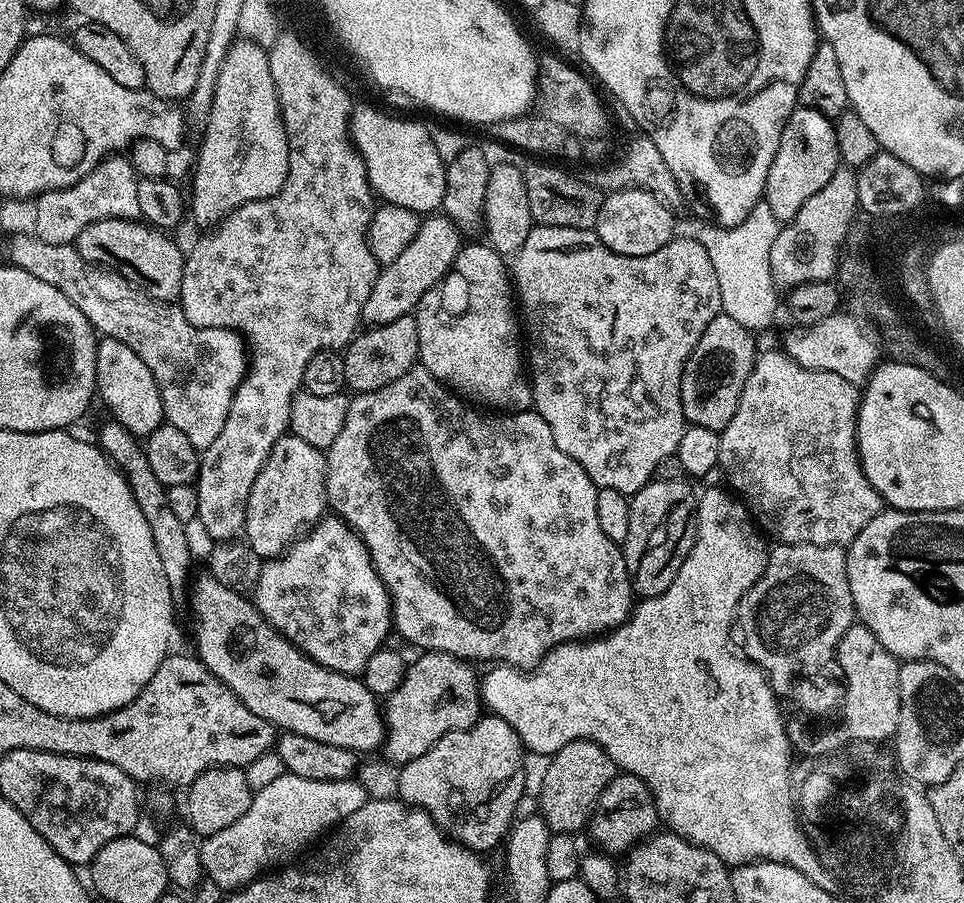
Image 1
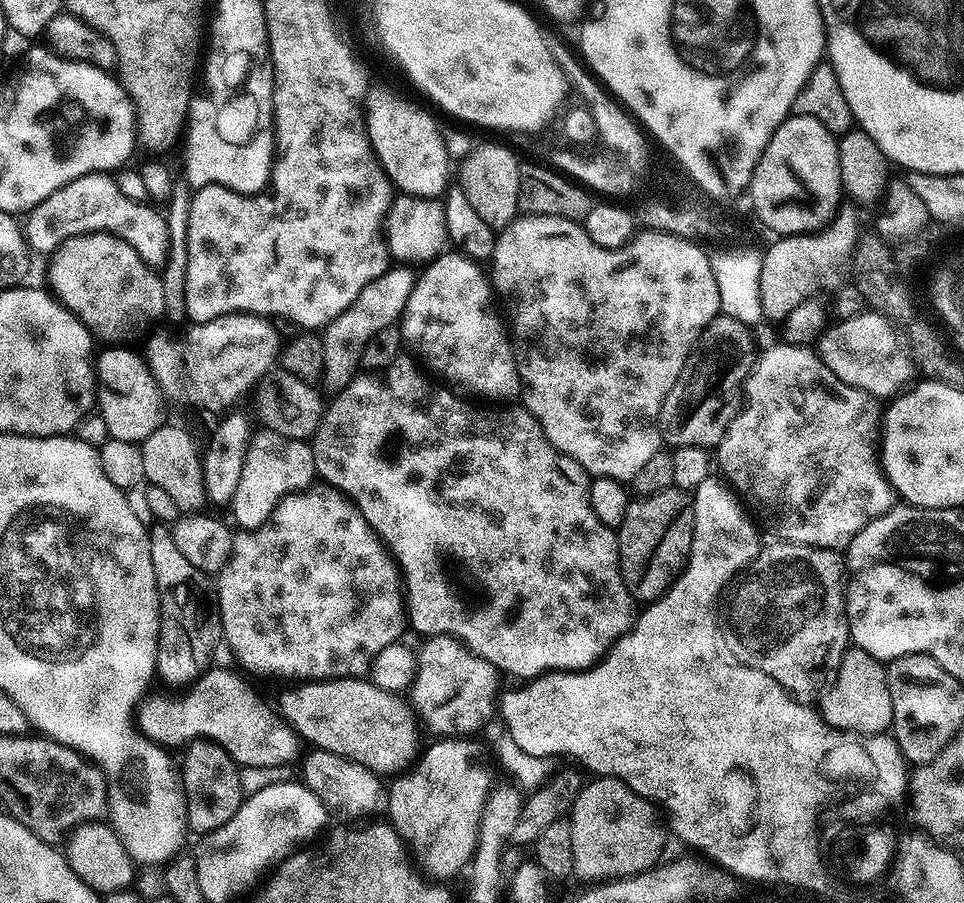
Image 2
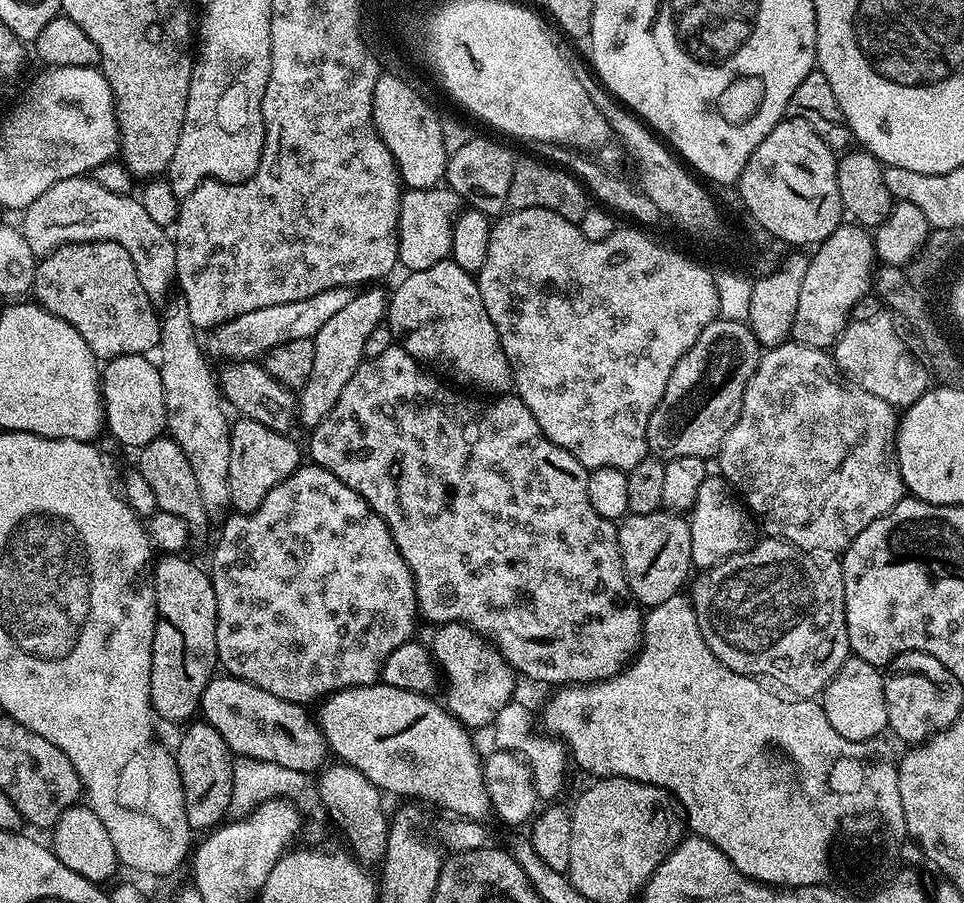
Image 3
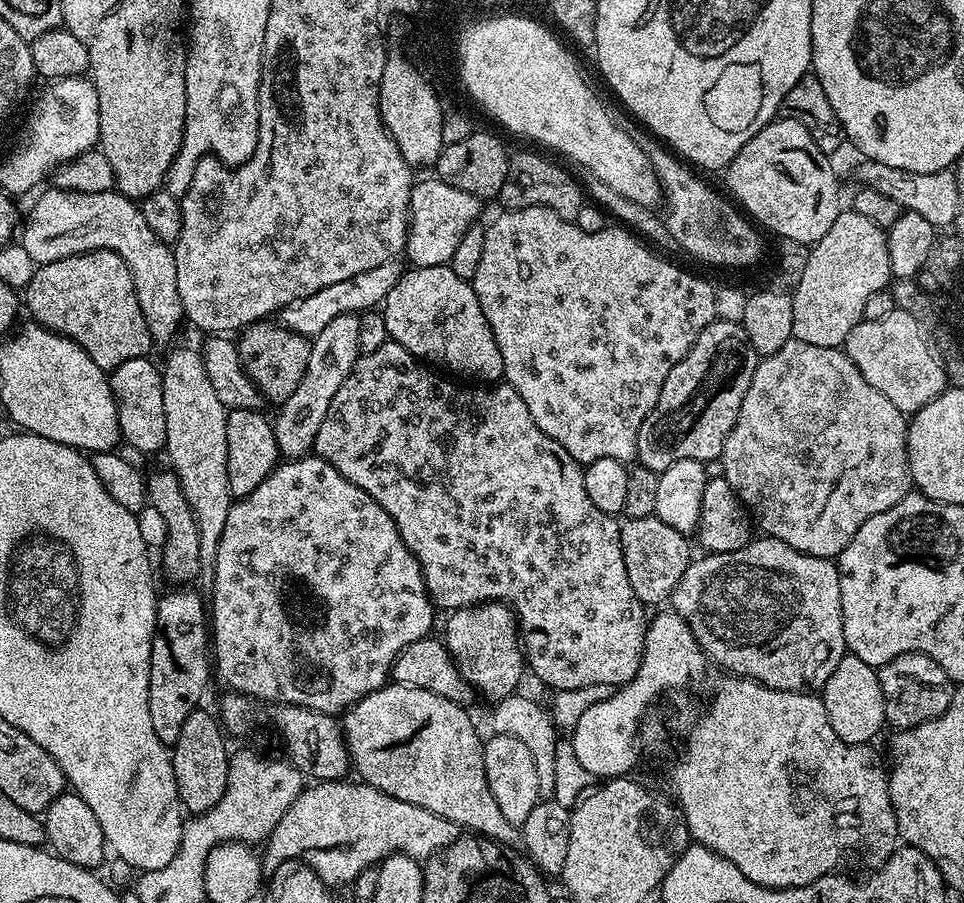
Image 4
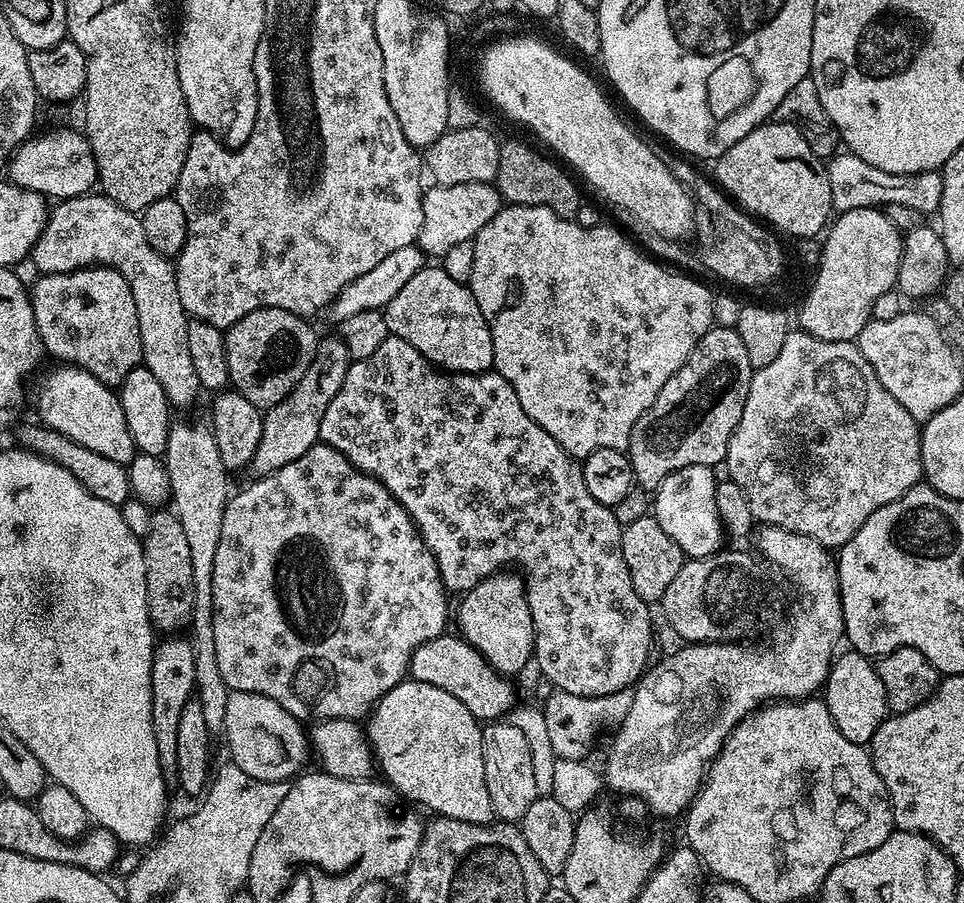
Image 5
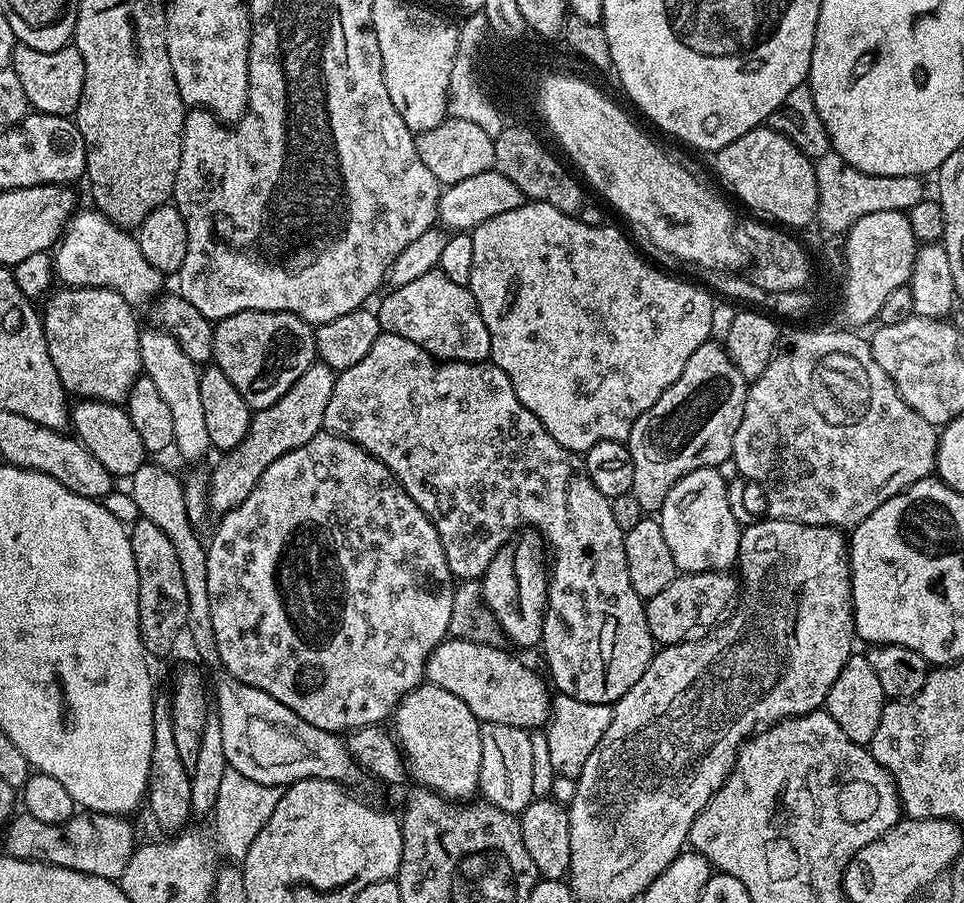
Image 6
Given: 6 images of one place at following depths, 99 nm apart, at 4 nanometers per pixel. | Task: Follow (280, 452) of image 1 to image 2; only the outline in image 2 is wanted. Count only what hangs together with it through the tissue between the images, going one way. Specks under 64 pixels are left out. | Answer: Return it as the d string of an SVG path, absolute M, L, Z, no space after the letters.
M260 430L248 443L246 458L242 464L242 478L238 478L238 490L232 495L230 511L240 530L255 530L272 519L272 512L281 500L293 493L313 487L317 479L312 445L306 440L286 438L277 432Z

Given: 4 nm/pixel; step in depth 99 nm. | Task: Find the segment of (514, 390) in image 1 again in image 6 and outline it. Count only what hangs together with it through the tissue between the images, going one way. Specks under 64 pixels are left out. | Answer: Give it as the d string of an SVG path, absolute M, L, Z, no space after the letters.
M433 270L422 274L422 278L414 278L414 282L406 282L406 286L392 288L389 293L380 308L375 309L383 331L422 346L422 350L441 362L461 360L479 364L491 357L490 330L486 330L478 302L467 286L450 282L446 274Z

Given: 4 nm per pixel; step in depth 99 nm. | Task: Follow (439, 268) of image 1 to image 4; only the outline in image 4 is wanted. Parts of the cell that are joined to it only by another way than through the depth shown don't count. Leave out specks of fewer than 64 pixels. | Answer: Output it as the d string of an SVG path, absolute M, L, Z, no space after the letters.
M359 315L339 316L334 318L334 322L329 322L317 336L311 337L306 374L302 382L298 382L298 390L294 390L294 394L290 394L290 398L279 405L277 412L280 413L272 420L281 457L299 458L313 451L318 438L318 426L322 426L322 418L326 418L326 410L330 410L330 402L334 394L338 394L338 386L346 382L357 358L362 355L358 342L359 325Z

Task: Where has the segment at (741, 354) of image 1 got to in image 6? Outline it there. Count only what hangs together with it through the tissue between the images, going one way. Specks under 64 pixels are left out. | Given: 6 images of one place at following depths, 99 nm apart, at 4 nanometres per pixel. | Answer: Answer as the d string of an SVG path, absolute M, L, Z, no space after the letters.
M709 338L690 354L690 362L686 362L686 370L682 370L678 382L634 422L626 441L630 458L634 458L631 494L638 498L638 506L646 514L659 513L666 494L683 476L699 468L718 468L724 459L731 457L748 386L749 381L734 366L727 347Z

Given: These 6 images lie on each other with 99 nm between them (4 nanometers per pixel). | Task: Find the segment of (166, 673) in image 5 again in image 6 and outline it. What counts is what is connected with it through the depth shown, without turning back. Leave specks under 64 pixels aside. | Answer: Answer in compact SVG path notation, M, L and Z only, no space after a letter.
M157 695L154 700L154 750L150 754L150 774L146 808L152 811L161 833L176 834L185 827L188 818L193 815L191 808L191 775L186 766L182 766L182 757L178 754L178 745L174 742L174 722L172 706L167 695Z

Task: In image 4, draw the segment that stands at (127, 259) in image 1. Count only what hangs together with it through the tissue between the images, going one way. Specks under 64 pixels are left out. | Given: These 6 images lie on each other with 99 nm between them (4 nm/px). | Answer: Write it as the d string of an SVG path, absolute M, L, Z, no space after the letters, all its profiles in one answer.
M110 250L83 252L41 264L23 290L23 303L28 303L32 315L29 317L51 332L73 340L99 368L111 370L122 366L122 362L130 362L130 358L145 358L148 351L153 351L152 335L134 290L132 271Z

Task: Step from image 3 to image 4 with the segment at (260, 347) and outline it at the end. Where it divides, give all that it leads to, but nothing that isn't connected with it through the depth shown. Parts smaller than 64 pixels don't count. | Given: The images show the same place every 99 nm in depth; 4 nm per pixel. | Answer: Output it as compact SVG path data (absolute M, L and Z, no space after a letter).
M389 262L382 266L374 266L374 270L354 274L354 278L346 278L346 282L334 282L334 286L318 290L318 294L310 294L305 300L287 304L278 313L279 323L291 332L311 338L317 336L329 322L334 322L334 318L363 314L377 309L390 294L390 290L394 290L394 286L400 281L402 268L398 265L399 263Z

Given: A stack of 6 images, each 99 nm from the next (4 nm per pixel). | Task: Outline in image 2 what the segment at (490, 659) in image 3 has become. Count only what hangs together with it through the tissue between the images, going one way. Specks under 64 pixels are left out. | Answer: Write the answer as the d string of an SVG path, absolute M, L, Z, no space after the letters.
M429 636L423 641L424 645L416 652L416 677L410 689L410 707L418 717L419 723L424 724L433 732L436 738L464 738L476 734L479 728L488 724L491 716L498 712L498 691L496 687L502 681L501 673L494 665L486 662L478 654L474 654L461 640L452 636Z

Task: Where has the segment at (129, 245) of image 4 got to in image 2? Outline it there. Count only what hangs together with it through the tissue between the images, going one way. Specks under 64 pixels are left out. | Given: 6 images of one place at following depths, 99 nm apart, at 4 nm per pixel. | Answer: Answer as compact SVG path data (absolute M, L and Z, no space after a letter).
M91 172L50 194L27 213L22 229L24 239L33 253L51 254L66 238L87 232L109 232L134 246L138 254L153 266L163 265L168 256L168 228L165 213L147 208L147 203L131 200L122 194L116 176L107 172Z

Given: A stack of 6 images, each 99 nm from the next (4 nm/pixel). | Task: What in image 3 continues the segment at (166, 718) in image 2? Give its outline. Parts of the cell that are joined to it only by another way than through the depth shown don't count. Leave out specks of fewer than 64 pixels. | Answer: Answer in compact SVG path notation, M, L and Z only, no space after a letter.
M220 674L212 679L202 694L199 711L203 723L214 726L222 734L229 752L237 757L278 762L278 766L309 774L323 769L329 759L330 749L324 733L313 719L308 720L309 709L305 705L266 694L266 690L236 676Z

